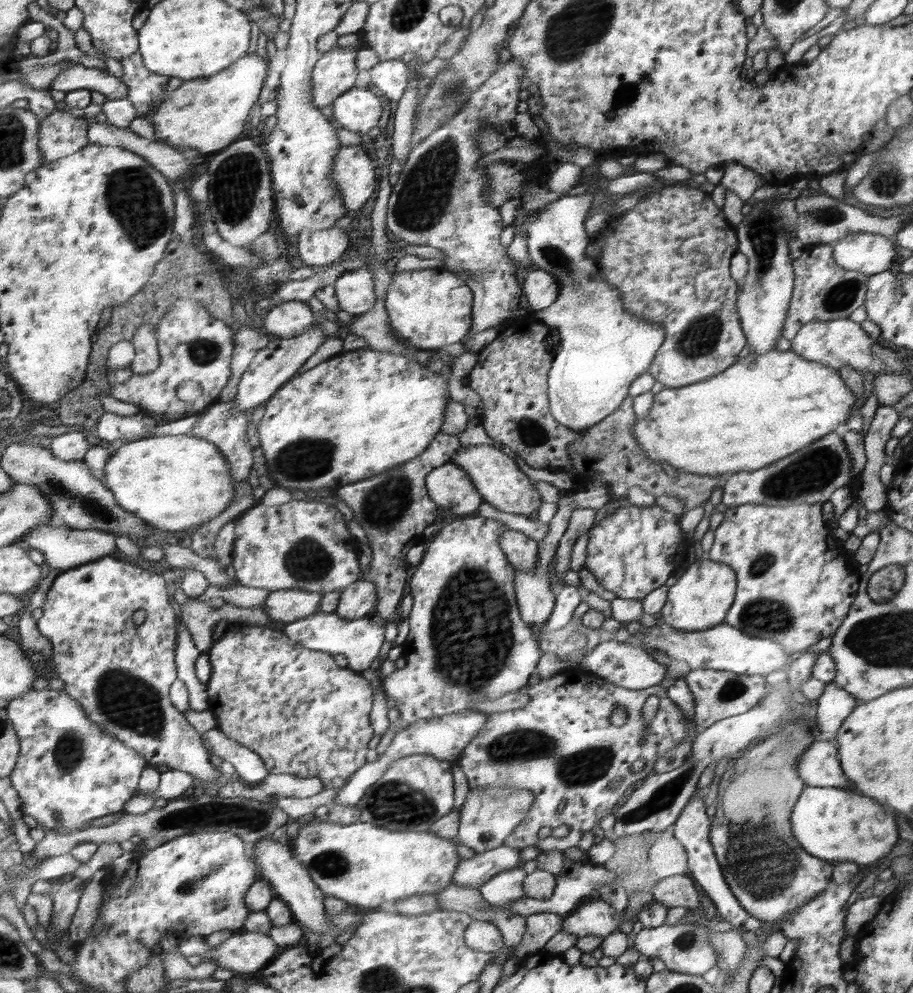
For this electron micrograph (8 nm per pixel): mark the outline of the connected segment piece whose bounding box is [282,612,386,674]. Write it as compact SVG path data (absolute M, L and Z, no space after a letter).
M316 612L311 614L310 617L287 623L282 631L288 639L302 645L304 648L329 652L333 656L344 654L347 658L347 668L362 674L367 668L370 668L370 664L378 656L380 647L385 642L384 627L382 617L376 614L348 620L340 618L335 612Z

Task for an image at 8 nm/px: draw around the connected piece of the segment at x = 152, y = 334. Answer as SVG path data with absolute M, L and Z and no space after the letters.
M152 324L144 326L132 342L137 348L136 360L132 364L133 373L146 375L158 371L163 362L159 347L158 328L154 328Z

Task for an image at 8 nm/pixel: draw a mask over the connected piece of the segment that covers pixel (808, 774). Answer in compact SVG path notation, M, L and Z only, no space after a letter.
M834 740L815 742L803 754L798 764L798 775L807 787L810 786L852 786L842 774L838 762L838 746Z

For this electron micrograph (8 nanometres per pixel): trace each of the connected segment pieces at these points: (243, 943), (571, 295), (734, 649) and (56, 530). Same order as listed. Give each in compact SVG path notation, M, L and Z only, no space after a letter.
M233 932L233 935L219 947L210 947L206 937L195 936L180 939L180 951L184 956L200 955L204 961L216 960L219 968L232 968L234 974L244 975L263 970L278 956L280 946L269 935L258 932Z
M598 179L582 195L560 194L555 201L537 209L535 213L526 215L520 225L526 233L527 251L533 264L549 272L559 286L558 298L548 308L534 312L542 323L556 328L560 336L559 345L554 348L555 360L552 362L547 381L550 411L556 422L578 432L599 425L608 414L614 413L616 408L623 405L632 382L651 367L661 344L665 341L663 323L648 322L631 314L621 302L622 295L618 287L611 286L602 270L596 268L594 260L584 256L586 246L590 243L590 237L584 232L584 223L593 194L598 192L595 189L597 183Z
M660 622L657 627L647 628L649 629L646 632L630 634L630 639L627 642L633 642L646 651L652 652L653 649L662 651L674 660L684 660L691 670L722 670L732 671L736 674L767 676L770 672L786 669L789 664L788 657L790 655L786 654L782 644L772 642L771 639L754 638L751 635L743 634L741 630L728 622L713 626L708 630L694 632L678 630L664 622Z
M52 524L41 526L37 534L30 532L27 538L30 542L35 542L51 569L56 568L63 572L115 553L115 539L114 534L105 530L80 530L70 525L57 527Z

